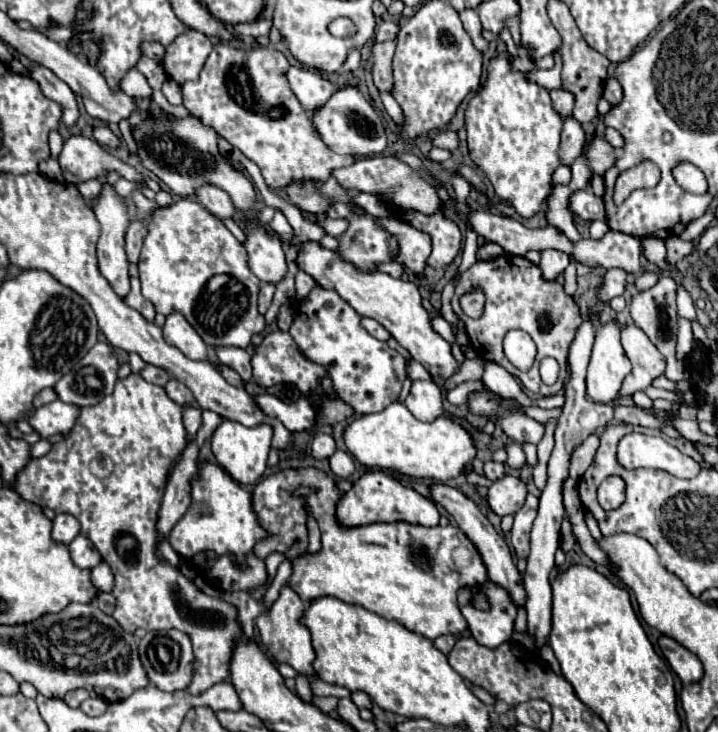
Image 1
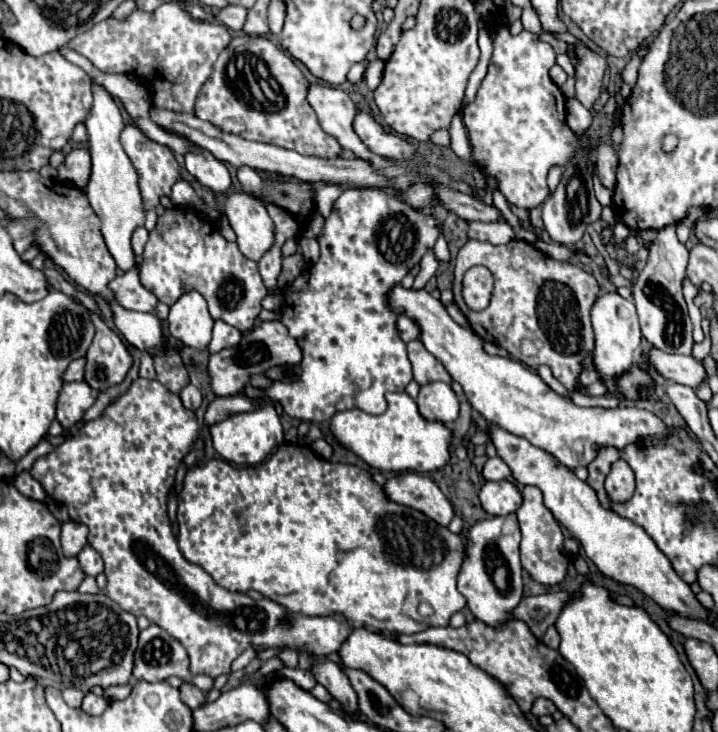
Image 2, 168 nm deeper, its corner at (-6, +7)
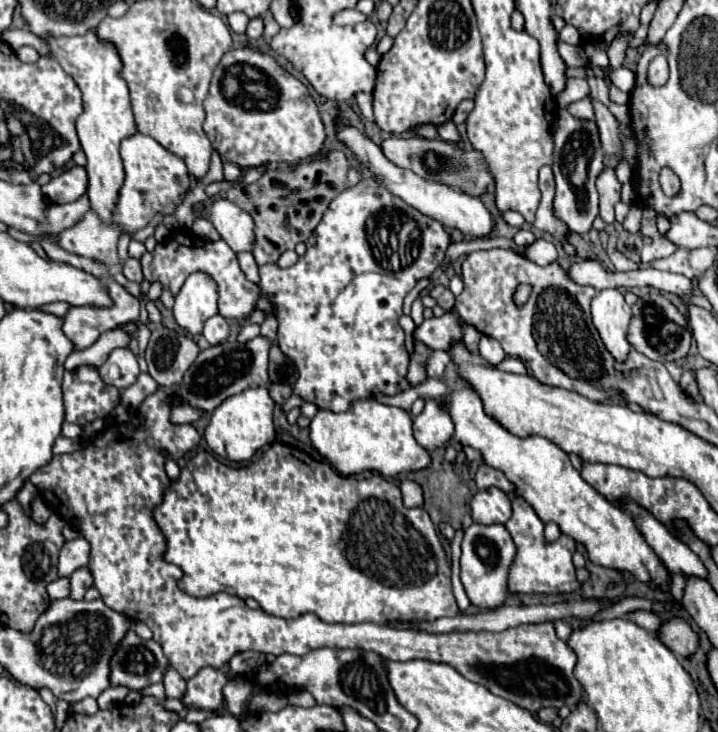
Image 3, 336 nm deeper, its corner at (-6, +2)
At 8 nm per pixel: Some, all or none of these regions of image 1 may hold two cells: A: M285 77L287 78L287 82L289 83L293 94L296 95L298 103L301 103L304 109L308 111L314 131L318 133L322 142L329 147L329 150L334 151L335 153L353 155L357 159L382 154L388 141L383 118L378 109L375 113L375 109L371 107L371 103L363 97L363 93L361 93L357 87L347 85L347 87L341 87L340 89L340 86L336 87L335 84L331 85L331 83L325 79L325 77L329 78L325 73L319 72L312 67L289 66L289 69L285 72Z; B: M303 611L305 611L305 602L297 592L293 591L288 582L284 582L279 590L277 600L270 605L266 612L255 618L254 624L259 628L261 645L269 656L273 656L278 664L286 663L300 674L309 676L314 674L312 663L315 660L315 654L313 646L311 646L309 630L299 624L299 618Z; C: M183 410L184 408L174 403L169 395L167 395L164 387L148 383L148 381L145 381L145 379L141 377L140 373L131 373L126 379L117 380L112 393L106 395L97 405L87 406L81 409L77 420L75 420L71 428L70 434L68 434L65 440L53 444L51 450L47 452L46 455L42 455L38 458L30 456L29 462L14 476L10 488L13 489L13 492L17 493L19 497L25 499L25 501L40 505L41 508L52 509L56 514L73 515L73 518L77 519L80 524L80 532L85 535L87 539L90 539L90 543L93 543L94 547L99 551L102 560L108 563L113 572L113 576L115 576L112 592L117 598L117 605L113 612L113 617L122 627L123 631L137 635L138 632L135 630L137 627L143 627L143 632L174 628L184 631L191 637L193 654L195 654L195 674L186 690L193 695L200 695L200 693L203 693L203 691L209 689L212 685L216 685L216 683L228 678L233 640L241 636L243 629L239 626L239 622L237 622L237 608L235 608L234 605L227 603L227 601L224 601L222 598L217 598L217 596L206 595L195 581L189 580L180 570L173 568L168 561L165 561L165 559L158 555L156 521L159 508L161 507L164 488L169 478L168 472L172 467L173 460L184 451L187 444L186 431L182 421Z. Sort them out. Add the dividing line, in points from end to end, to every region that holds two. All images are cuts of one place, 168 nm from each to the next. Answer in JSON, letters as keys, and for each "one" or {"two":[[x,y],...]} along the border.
{"A":{"two":[[336,87],[328,99],[308,112]]},"B":"one","C":"one"}

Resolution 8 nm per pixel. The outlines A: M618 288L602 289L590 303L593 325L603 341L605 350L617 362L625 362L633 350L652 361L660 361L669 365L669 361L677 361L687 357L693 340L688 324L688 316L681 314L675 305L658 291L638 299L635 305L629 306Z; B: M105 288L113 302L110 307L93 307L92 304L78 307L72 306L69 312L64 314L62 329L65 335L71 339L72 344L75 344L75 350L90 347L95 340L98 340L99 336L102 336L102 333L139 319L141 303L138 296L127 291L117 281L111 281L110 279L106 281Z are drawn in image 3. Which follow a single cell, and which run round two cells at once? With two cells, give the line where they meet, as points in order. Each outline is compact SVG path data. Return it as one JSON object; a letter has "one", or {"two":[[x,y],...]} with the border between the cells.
{"A":{"two":[[632,307],[627,340],[634,349]]},"B":"one"}

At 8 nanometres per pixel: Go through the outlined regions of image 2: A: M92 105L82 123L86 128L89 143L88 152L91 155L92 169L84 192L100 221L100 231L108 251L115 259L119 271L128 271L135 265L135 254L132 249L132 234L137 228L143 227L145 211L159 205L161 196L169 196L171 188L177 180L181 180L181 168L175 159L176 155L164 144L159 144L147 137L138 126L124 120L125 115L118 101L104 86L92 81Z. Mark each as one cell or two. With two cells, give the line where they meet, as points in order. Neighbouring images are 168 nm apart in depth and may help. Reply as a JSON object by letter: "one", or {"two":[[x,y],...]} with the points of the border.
{"A":{"two":[[127,122],[120,131],[119,141],[137,176],[139,199],[144,211]]}}

